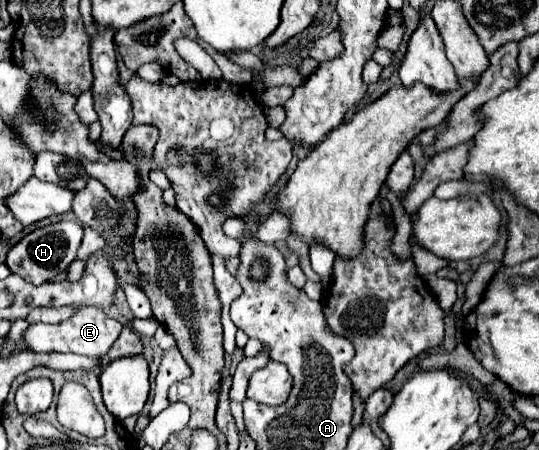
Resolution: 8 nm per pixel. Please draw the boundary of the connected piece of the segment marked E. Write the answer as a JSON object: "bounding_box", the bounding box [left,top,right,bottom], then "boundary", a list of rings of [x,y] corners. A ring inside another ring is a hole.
{"bounding_box":[25,308,121,358],"boundary":[[[81,308],[69,320],[59,324],[31,324],[29,330],[25,332],[25,342],[27,348],[33,352],[73,352],[99,358],[107,354],[107,350],[111,348],[111,344],[117,340],[119,334],[121,334],[121,324],[103,314],[103,310]]]}

